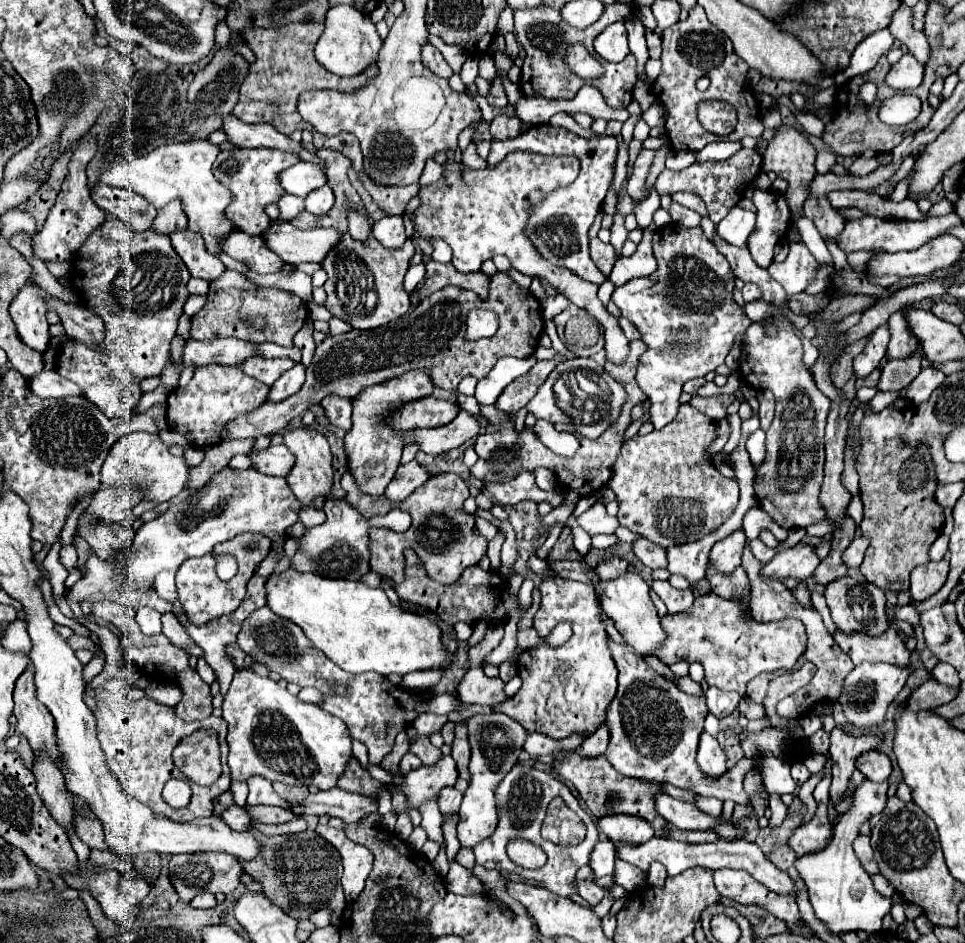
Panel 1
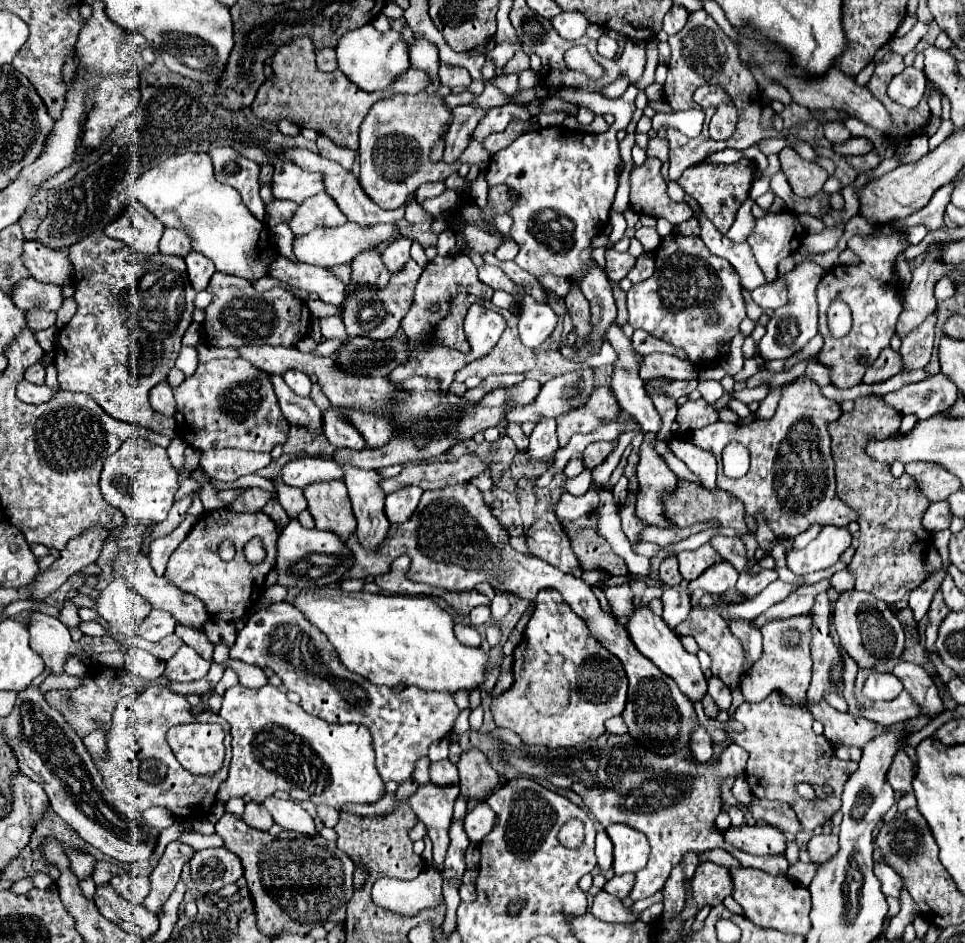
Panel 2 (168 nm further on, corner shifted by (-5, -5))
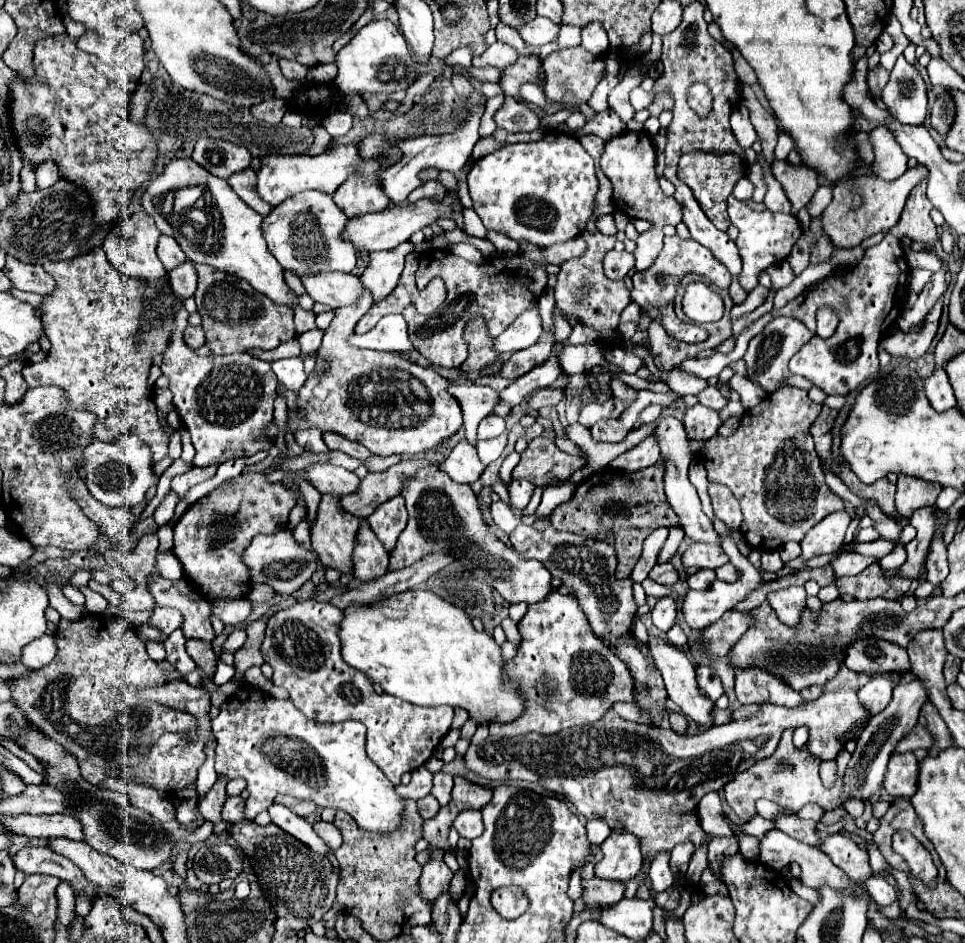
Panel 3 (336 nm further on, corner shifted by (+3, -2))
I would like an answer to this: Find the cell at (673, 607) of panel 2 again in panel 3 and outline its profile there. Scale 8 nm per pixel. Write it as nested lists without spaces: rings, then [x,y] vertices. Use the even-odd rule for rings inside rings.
[[[659,598],[657,604],[651,610],[653,616],[653,624],[667,632],[673,624],[675,624],[675,616],[677,616],[677,604],[673,602],[673,598]]]

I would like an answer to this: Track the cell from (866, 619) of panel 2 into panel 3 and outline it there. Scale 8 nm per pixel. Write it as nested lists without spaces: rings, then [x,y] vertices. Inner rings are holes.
[[[853,640],[845,652],[845,666],[857,674],[887,674],[887,672],[905,672],[909,670],[909,658],[905,648],[889,644],[887,640]]]

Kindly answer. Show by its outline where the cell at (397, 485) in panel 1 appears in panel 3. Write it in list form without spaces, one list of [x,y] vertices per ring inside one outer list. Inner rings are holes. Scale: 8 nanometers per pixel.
[[[395,496],[385,504],[379,504],[379,508],[369,516],[369,524],[377,534],[377,538],[385,544],[385,550],[391,552],[397,542],[397,536],[407,524],[407,510],[403,496]]]

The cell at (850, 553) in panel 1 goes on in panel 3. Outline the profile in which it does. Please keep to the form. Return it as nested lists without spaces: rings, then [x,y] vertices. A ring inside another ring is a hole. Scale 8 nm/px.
[[[831,582],[831,584],[827,584],[827,586],[823,586],[823,588],[819,590],[819,600],[821,600],[823,604],[833,602],[833,600],[837,600],[837,598],[839,598],[839,592],[837,592],[837,584],[835,584],[835,582]]]

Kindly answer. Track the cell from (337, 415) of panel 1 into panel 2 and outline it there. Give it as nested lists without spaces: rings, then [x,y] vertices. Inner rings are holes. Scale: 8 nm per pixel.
[[[329,407],[323,413],[323,433],[333,447],[349,447],[349,449],[365,447],[361,433],[351,423],[345,423],[345,419],[337,419],[337,415],[333,415],[333,407]]]

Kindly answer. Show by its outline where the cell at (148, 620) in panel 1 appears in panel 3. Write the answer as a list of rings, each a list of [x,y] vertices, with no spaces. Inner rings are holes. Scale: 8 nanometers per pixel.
[[[155,606],[151,610],[151,618],[149,618],[149,626],[161,630],[163,634],[171,634],[173,630],[177,630],[181,626],[181,614],[175,610],[175,608],[161,608],[161,606]]]

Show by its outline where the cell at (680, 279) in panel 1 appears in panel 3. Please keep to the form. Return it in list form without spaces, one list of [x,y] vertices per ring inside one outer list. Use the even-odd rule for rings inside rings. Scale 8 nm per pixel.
[[[675,234],[675,236],[665,238],[663,250],[661,250],[661,254],[657,256],[657,260],[653,262],[651,268],[647,268],[645,272],[639,272],[639,274],[635,272],[633,274],[633,278],[631,278],[633,280],[631,300],[637,302],[651,320],[661,320],[663,328],[667,330],[667,334],[671,338],[693,344],[693,342],[707,340],[707,330],[705,328],[695,328],[687,322],[679,322],[677,314],[673,312],[673,302],[675,302],[675,296],[677,296],[677,288],[687,274],[697,274],[707,284],[713,284],[717,288],[729,288],[729,284],[731,284],[731,274],[725,270],[725,264],[721,264],[719,260],[713,260],[713,254],[705,246],[693,242],[691,238],[683,240]]]

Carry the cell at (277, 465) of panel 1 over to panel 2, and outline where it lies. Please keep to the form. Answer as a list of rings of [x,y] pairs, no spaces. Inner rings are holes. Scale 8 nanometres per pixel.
[[[297,457],[293,461],[287,461],[281,467],[281,477],[291,487],[307,487],[311,483],[321,481],[343,481],[345,471],[331,459],[319,459],[319,457]]]

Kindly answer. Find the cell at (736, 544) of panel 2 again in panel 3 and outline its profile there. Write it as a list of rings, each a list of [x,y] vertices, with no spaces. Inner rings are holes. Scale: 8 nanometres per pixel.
[[[673,416],[663,418],[663,420],[657,422],[657,426],[655,426],[655,430],[653,430],[653,436],[657,438],[659,448],[661,448],[661,456],[663,456],[663,468],[665,468],[665,476],[663,476],[665,496],[667,496],[671,508],[677,512],[685,536],[691,538],[693,542],[719,544],[721,538],[719,538],[719,534],[715,532],[711,520],[705,516],[705,512],[703,512],[703,508],[701,508],[701,500],[699,500],[699,496],[697,496],[697,490],[695,490],[695,486],[693,486],[693,484],[689,482],[689,478],[687,478],[689,464],[693,462],[693,452],[691,452],[691,446],[689,446],[689,440],[687,440],[683,422],[677,420],[677,418],[673,418]]]

